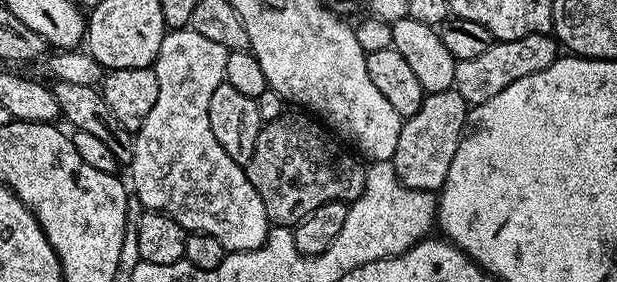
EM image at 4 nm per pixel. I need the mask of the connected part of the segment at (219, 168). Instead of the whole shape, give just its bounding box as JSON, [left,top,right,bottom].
[131,29,271,253]

